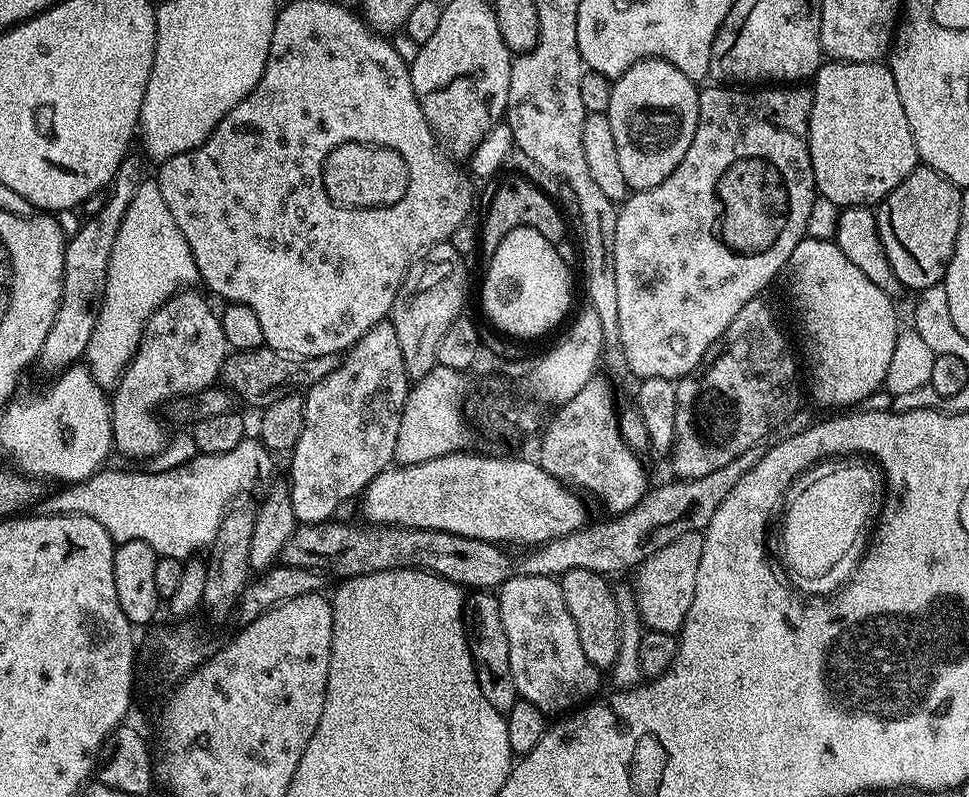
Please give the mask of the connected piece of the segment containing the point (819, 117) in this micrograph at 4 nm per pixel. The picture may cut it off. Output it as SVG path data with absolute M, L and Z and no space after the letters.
M824 62L811 81L810 91L812 109L806 139L817 193L837 206L876 206L887 200L888 195L918 166L912 128L902 98L898 98L898 86L891 67L884 62Z

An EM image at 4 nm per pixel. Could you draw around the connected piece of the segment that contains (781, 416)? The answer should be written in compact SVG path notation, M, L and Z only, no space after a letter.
M764 298L746 302L734 322L706 350L695 374L681 376L676 385L676 437L672 439L670 457L675 475L682 480L697 480L714 470L722 470L726 462L734 462L748 448L756 448L771 428L779 426L796 412L800 404L800 388L796 385L796 360L788 349L788 340L776 325L776 316Z

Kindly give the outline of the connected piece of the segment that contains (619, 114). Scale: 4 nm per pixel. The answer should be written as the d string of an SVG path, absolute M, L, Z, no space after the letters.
M649 58L639 60L637 64L621 72L611 85L611 90L606 115L614 134L614 146L622 178L632 190L658 186L658 182L666 179L679 166L686 150L690 150L690 142L694 142L694 134L700 121L700 92L697 85L669 60Z

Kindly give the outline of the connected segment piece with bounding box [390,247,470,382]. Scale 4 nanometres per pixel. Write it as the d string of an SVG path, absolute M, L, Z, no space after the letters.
M432 247L423 255L426 262L413 260L408 267L408 273L404 275L390 313L394 334L398 334L398 346L402 346L402 362L406 366L409 381L412 382L429 374L438 364L438 346L442 334L446 334L450 322L454 322L465 311L464 299L468 296L470 274L467 263L460 268L446 268L444 258L436 258Z

